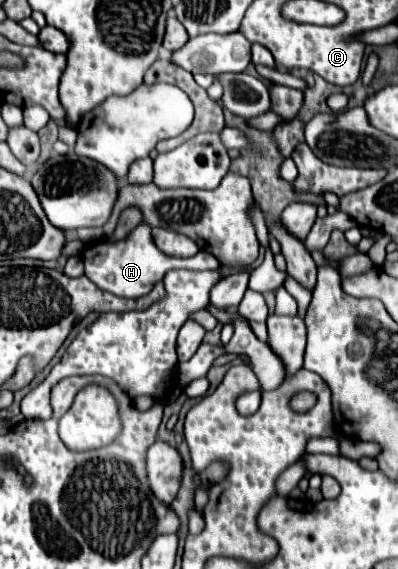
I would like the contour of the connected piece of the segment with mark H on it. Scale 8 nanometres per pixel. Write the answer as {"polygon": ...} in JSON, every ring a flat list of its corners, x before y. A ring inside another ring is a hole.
{"polygon":[[141,222,129,236,127,240,121,242,105,242,99,240,93,246,87,246,83,252,83,262,85,262,85,276,97,284,99,288,103,288,105,292,113,292,115,296,121,298,137,298,137,296,145,296,149,294,149,290,153,290,153,286,163,280,163,276,169,270,217,270,219,262,217,258,213,258,209,252,199,250,195,256,191,258,173,258,163,254,153,238,151,238,151,228]]}

